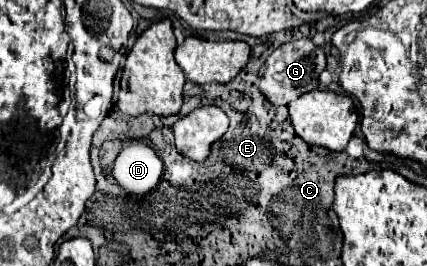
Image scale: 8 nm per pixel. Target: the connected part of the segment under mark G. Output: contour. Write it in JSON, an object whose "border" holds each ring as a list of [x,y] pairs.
{"border":[[[300,37],[296,41],[280,45],[262,65],[258,73],[258,89],[264,99],[272,105],[288,105],[302,93],[308,93],[316,87],[318,75],[326,69],[326,55],[324,49],[314,45],[310,37]]]}

